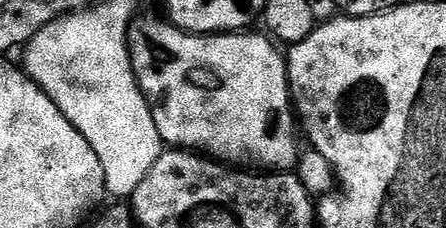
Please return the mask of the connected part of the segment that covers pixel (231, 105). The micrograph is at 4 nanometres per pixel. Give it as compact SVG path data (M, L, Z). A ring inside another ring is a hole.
M161 17L141 18L134 18L129 24L129 56L139 89L145 94L155 117L155 129L159 129L162 144L173 149L204 153L234 169L289 173L296 168L299 127L289 97L286 56L276 51L272 38L264 34L249 35L253 33L195 35L181 31Z

